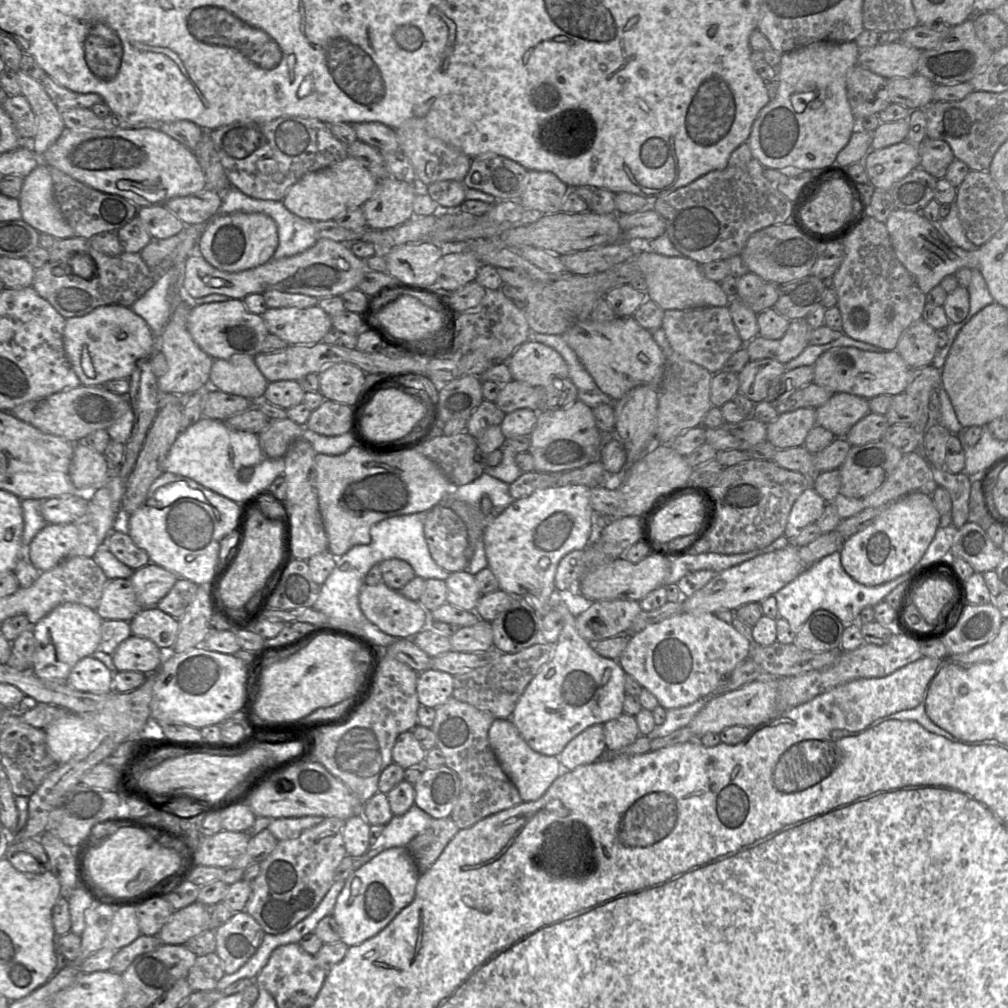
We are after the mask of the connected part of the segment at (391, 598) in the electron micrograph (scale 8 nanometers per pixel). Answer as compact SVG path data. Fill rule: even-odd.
M383 582L369 586L364 585L359 594L359 606L365 617L385 634L399 639L412 639L425 629L430 623L430 613L427 612L418 601L412 601L404 597L400 591L388 588Z

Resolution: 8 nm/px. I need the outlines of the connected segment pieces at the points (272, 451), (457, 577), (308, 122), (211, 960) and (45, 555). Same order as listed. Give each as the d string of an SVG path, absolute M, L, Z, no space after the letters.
M286 418L270 420L269 425L259 433L259 442L264 454L271 459L281 459L289 446L301 438L304 427Z
M467 571L454 572L445 580L445 583L448 604L466 611L475 611L482 596L475 575Z
M281 116L269 122L235 122L208 131L231 187L261 200L282 201L287 190L305 174L330 167L348 157L347 145L331 133L327 124L315 118Z
M216 952L198 956L186 977L194 991L212 991L225 975L221 959Z
M47 523L26 548L26 557L40 572L48 571L70 557L78 538L76 523Z

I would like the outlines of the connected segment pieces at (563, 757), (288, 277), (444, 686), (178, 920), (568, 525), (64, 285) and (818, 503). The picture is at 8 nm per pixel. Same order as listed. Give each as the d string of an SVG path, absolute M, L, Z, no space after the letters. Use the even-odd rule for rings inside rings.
M603 724L586 728L571 739L558 759L563 771L571 771L579 765L591 764L605 757L606 744Z
M318 238L309 249L297 255L271 259L255 268L240 272L224 272L209 264L197 251L189 255L185 262L183 293L191 298L201 298L211 294L226 295L230 299L242 300L249 294L277 290L280 292L304 294L318 299L340 296L357 289L358 283L369 268L350 249L350 245L327 238Z
M427 669L418 675L417 695L421 705L436 708L453 695L454 676L435 669Z
M195 901L174 911L157 935L162 944L185 945L190 938L210 929L207 906Z
M585 485L554 486L534 491L531 495L513 501L501 514L488 525L483 534L485 553L488 561L488 568L493 572L499 582L499 587L512 597L522 597L526 599L535 611L543 618L551 609L550 596L555 590L555 573L560 560L573 550L584 550L591 543L591 529L593 523L594 510L590 503L591 488Z
M77 236L57 240L47 250L49 261L36 269L32 287L65 319L84 316L105 305L130 307L155 283L150 268L139 253L123 252L118 256L109 256L95 250L89 239ZM77 253L87 254L94 260L97 270L92 278L84 279L73 273L69 260Z
M810 486L794 503L783 535L794 539L808 525L816 523L827 502Z

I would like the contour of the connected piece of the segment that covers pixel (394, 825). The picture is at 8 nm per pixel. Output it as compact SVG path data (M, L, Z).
M415 804L405 814L394 815L385 826L377 846L369 848L360 857L352 857L353 870L358 870L386 849L399 846L406 847L413 838L431 823L432 819L434 818L431 815Z

